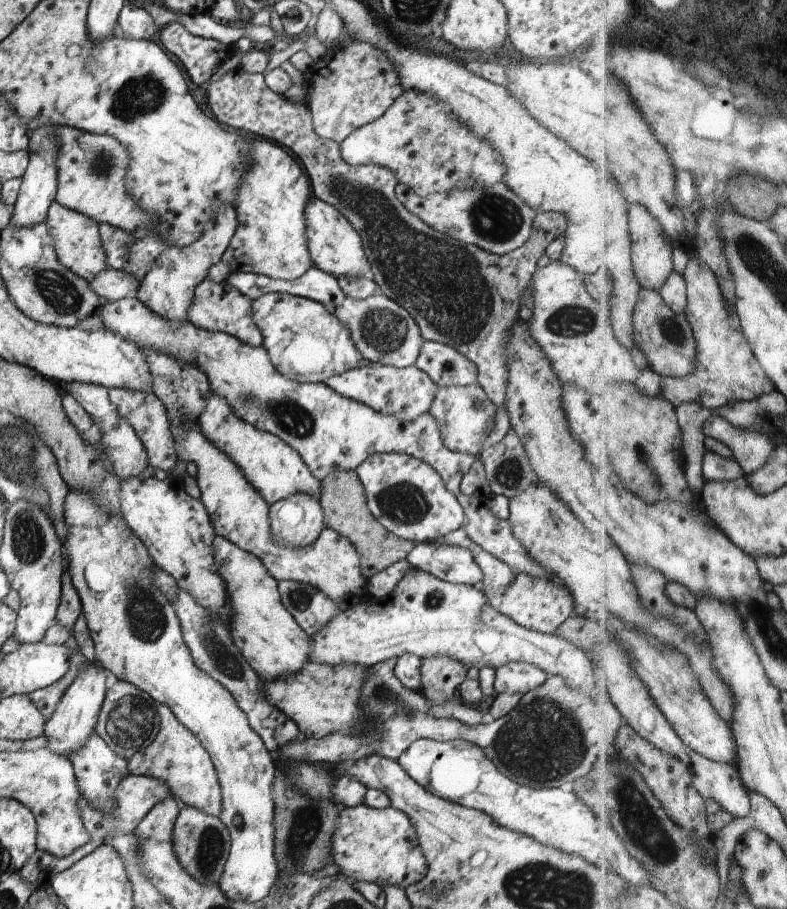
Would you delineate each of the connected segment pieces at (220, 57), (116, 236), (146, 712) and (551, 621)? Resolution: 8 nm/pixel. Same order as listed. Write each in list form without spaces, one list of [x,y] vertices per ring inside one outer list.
[[[169,23],[165,25],[163,29],[159,29],[156,40],[160,40],[160,44],[170,56],[186,68],[186,72],[190,74],[190,78],[194,80],[194,84],[208,82],[213,75],[213,71],[226,62],[237,49],[234,43],[226,44],[219,40],[194,36],[182,26],[182,23]]]
[[[106,224],[99,225],[99,235],[105,250],[105,264],[122,271],[127,263],[129,246],[135,241],[135,237]]]
[[[109,674],[105,687],[105,699],[95,732],[118,756],[128,760],[156,738],[161,722],[161,717],[156,713],[157,704],[148,693],[112,674]]]
[[[514,571],[511,585],[508,585],[507,591],[503,594],[499,611],[517,625],[550,634],[554,633],[566,618],[572,616],[572,608],[574,599],[563,585]]]

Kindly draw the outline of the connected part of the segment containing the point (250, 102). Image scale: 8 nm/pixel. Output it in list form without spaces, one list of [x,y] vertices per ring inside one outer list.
[[[240,68],[230,70],[220,80],[210,81],[207,92],[209,106],[222,124],[244,130],[248,134],[264,136],[269,141],[282,145],[298,159],[309,178],[312,194],[331,204],[361,236],[365,257],[371,266],[378,291],[406,309],[419,326],[422,339],[438,341],[469,358],[478,368],[478,384],[488,398],[496,407],[502,405],[505,408],[507,372],[511,363],[508,341],[513,326],[521,320],[521,294],[528,288],[538,269],[538,260],[545,254],[549,244],[560,237],[568,226],[567,217],[555,210],[539,212],[533,220],[530,238],[520,248],[500,256],[489,253],[479,246],[462,243],[448,233],[430,228],[424,221],[409,213],[396,198],[396,187],[400,183],[392,171],[376,165],[352,166],[344,162],[340,145],[321,137],[314,130],[307,101],[291,101],[288,97],[273,92],[264,83],[263,73],[246,74]]]

